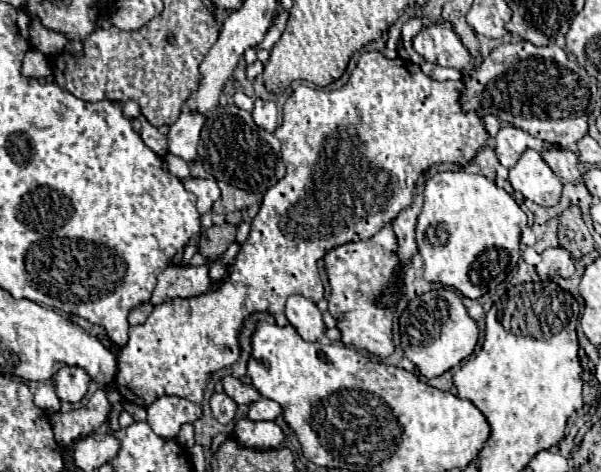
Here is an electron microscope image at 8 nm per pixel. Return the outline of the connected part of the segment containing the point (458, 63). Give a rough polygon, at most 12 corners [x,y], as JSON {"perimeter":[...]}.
{"perimeter":[[449,23],[423,27],[413,49],[429,63],[467,69],[469,51]]}

